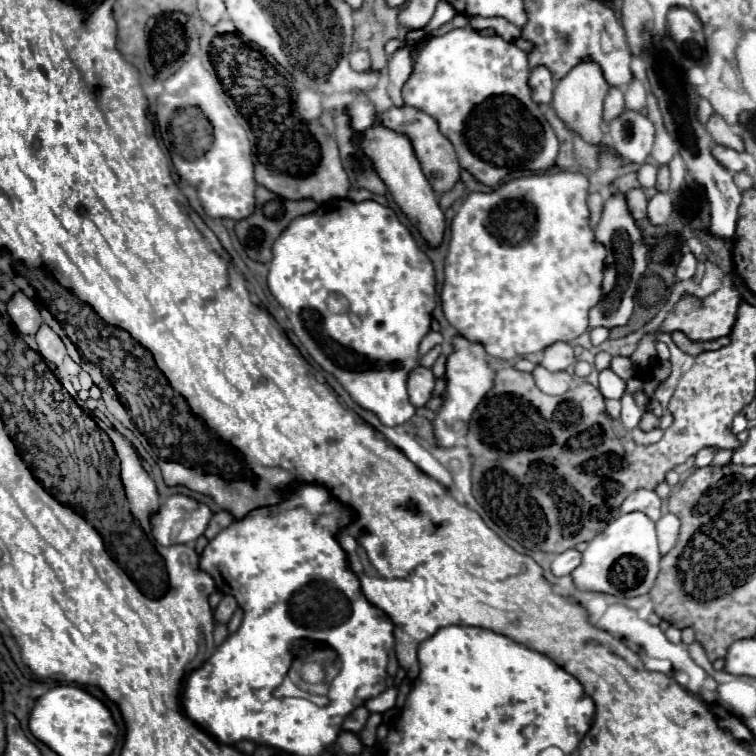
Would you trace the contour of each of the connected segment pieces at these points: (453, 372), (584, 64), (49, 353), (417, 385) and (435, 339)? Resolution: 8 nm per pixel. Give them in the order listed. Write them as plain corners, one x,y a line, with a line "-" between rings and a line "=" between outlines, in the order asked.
462,336
454,338
454,352
450,354
448,364
446,364
446,378
448,378
448,386
444,392
446,402
444,402
442,410
438,412
438,418
434,420
434,430
436,430
436,438
438,438
440,446
450,448
456,444
458,438
466,436
470,414
474,412
478,402
482,402
482,398
486,396
486,390
490,390
492,376
494,376
494,370
490,368
482,346
472,344
470,340
466,340
=
592,60
578,62
564,78
558,80
554,88
554,110
558,112
560,120
574,132
578,132
586,142
602,142
602,102
608,94
610,84
604,80
600,66
=
48,324
40,326
40,330
36,334
36,342
38,342
38,350
46,362
52,362
56,366
62,364
62,360
66,356
66,346
=
418,366
418,370
414,370
414,374
410,374
410,382
408,382
408,394
410,394
410,402
416,408
424,408
434,392
434,372
430,368
=
430,332
430,334
422,340
422,344
420,344
420,354
430,352
436,344
442,344
442,334
440,334
440,332

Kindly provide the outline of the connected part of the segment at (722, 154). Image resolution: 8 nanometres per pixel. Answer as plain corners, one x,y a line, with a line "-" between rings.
714,146
714,158
718,158
718,162
722,162
722,166
728,170
746,170
746,162
740,158
740,154
726,146

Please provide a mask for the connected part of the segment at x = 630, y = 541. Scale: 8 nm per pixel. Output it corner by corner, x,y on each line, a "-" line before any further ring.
628,512
612,520
596,538
588,542
582,564
572,572
580,590
606,592
622,598
648,594
658,576
660,552
656,542
656,526
644,512

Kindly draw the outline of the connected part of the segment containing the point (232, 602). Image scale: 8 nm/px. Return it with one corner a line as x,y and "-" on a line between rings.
224,596
224,598
220,600
220,604
218,604
218,608
216,608
214,618
216,618
218,622
224,622
224,624
226,624
226,622
232,618
232,614
236,612
236,608
238,608
236,598
234,598
234,596

